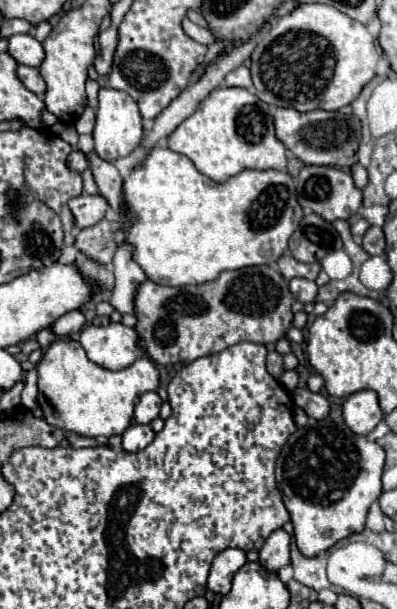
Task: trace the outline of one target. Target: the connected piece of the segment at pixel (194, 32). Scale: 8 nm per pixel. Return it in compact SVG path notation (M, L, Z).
M187 17L183 19L182 27L185 33L198 43L210 45L216 42L215 37L208 29L191 22Z

